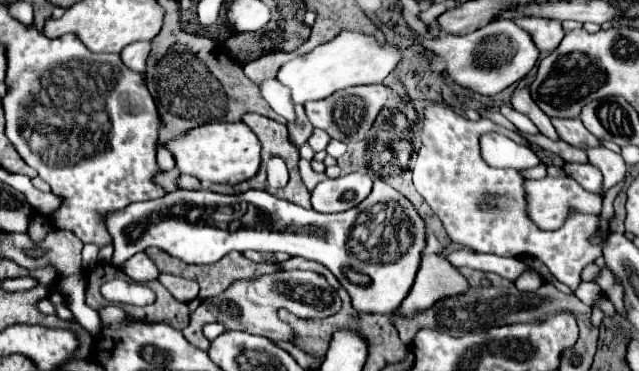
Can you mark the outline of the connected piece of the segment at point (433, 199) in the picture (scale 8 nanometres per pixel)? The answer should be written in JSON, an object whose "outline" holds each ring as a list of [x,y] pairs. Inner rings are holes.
{"outline":[[[433,103],[425,109],[423,145],[413,165],[413,183],[419,195],[443,221],[443,227],[447,229],[453,243],[469,247],[475,253],[537,257],[549,267],[557,281],[569,285],[575,291],[581,283],[581,271],[601,257],[603,247],[593,247],[591,243],[591,237],[599,231],[599,215],[571,215],[571,219],[567,219],[567,223],[557,231],[539,229],[533,221],[529,221],[527,215],[525,177],[521,177],[521,171],[495,169],[483,161],[479,153],[479,137],[486,132],[506,135],[530,148],[547,166],[561,167],[564,163],[560,156],[547,149],[533,150],[521,136],[488,119],[469,121],[457,115],[451,107]]]}

